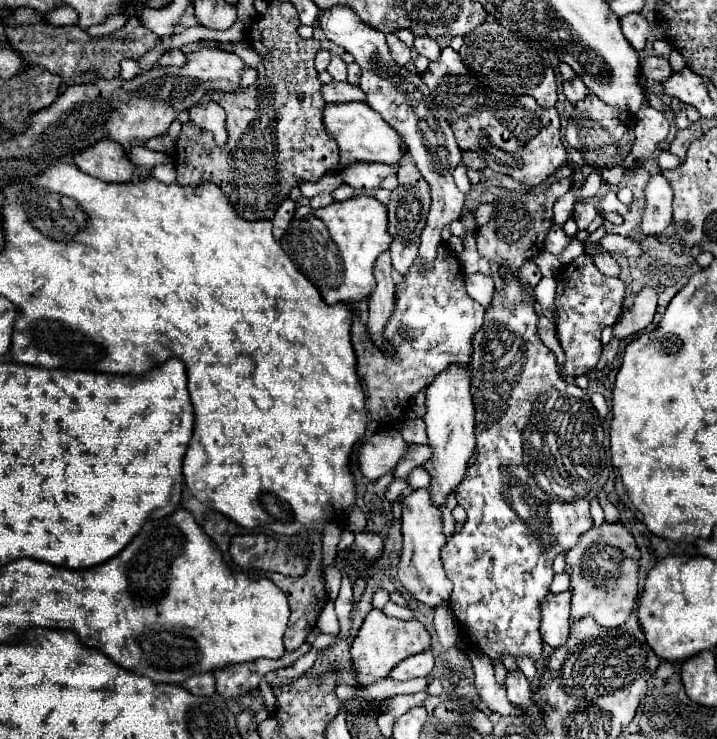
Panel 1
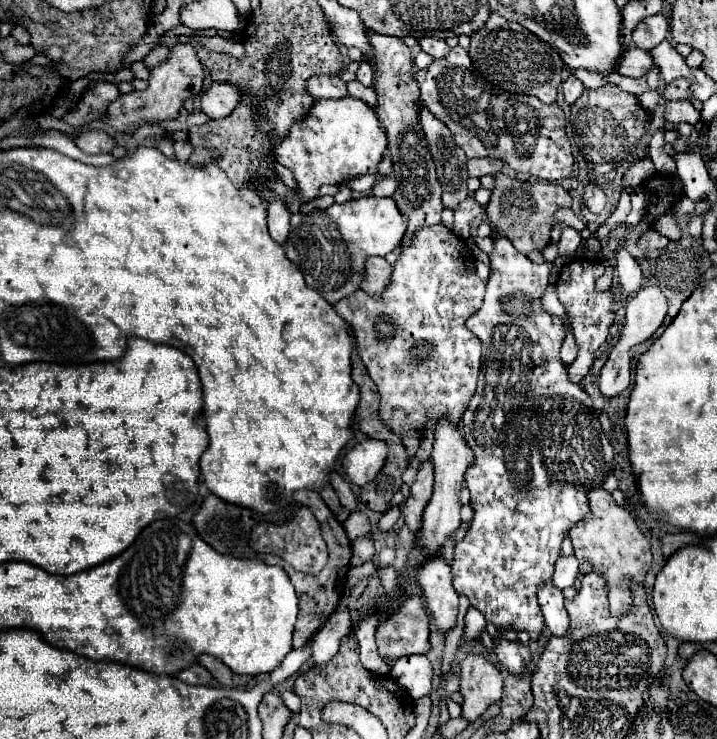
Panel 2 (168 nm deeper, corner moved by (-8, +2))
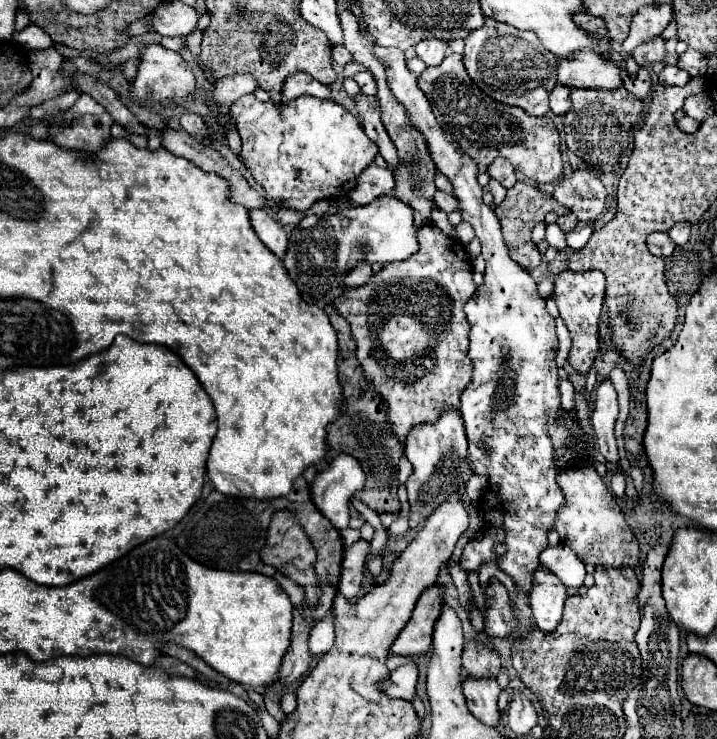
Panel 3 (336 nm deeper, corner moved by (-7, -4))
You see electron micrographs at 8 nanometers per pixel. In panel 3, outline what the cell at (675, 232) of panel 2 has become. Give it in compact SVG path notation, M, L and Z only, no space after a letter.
M679 222L675 224L671 230L669 230L669 236L675 244L685 244L689 240L689 230L691 230L691 224L687 222Z

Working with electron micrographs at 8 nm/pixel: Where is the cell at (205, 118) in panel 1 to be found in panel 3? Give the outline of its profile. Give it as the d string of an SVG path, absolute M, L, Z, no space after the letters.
M235 74L235 76L225 76L215 82L213 88L213 106L217 112L227 114L229 106L237 102L241 96L251 94L257 88L257 82L249 74Z

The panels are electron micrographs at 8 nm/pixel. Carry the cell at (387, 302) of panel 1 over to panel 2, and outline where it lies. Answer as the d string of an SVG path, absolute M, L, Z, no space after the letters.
M368 258L366 260L366 272L364 272L364 280L360 284L360 288L364 292L370 294L378 294L382 292L382 288L386 288L390 280L390 264L384 258Z

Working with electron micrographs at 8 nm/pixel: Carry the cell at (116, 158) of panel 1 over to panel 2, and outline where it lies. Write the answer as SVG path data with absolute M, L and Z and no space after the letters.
M80 130L74 142L86 154L110 152L114 148L114 138L102 130Z

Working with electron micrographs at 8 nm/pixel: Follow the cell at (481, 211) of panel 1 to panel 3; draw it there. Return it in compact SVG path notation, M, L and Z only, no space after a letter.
M437 190L437 194L435 194L435 202L437 202L437 206L439 206L441 210L445 210L447 214L451 214L451 212L459 210L457 198L455 198L455 196L451 196L451 194L445 194L445 192L441 192L441 190Z

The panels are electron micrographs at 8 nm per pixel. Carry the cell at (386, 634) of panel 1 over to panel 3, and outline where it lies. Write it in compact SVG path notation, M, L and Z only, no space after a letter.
M431 586L419 596L419 602L415 604L411 620L399 632L399 636L391 646L391 654L423 656L429 650L433 624L439 618L439 612L443 606L441 602L443 602L443 594L439 586Z

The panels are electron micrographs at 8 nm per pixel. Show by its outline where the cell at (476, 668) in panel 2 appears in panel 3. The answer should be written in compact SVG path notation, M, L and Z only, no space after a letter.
M471 642L463 650L463 668L473 678L497 678L501 660L493 646Z

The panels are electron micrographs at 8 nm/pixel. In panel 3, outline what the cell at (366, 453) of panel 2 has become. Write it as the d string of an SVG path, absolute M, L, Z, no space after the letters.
M339 454L327 470L317 474L311 486L315 506L339 530L349 526L349 500L365 486L365 472L361 464L349 454Z

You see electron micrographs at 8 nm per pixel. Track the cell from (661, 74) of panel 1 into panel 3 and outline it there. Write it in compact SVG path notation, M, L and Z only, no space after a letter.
M581 50L559 60L559 84L569 88L617 88L623 84L621 68L611 58L593 50Z

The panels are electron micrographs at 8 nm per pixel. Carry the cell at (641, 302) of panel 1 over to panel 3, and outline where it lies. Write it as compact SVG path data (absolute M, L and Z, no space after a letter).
M605 378L597 388L595 410L591 414L591 424L597 438L599 452L607 458L607 462L617 464L617 440L615 440L615 420L619 416L617 390L609 378Z

